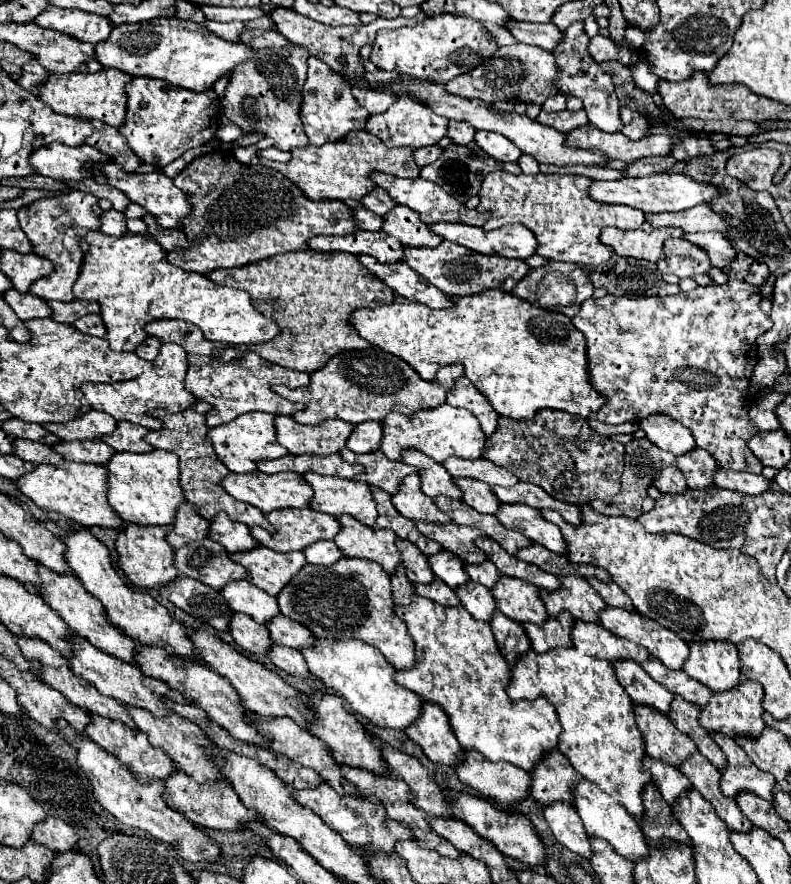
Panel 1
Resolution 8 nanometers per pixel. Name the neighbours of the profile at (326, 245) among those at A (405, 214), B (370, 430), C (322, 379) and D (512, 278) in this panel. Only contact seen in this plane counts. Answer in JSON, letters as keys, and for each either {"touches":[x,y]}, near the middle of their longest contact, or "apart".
{"A":{"touches":[394,238]},"B":"apart","C":"apart","D":{"touches":[403,255]}}

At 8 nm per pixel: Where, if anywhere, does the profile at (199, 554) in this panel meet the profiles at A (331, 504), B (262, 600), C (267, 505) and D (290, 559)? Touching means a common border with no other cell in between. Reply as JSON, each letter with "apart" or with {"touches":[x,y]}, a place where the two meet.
{"A":"apart","B":{"touches":[232,581]},"C":"apart","D":{"touches":[239,564]}}

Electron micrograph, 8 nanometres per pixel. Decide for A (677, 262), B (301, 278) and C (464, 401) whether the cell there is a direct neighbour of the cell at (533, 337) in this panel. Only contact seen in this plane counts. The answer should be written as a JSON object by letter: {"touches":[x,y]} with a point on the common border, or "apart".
{"A":"apart","B":{"touches":[363,308]},"C":{"touches":[482,394]}}

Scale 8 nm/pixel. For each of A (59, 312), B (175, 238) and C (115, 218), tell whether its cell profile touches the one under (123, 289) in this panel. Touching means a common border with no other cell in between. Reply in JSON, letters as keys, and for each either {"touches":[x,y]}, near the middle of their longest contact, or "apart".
{"A":{"touches":[91,300]},"B":{"touches":[157,242]},"C":{"touches":[112,235]}}

